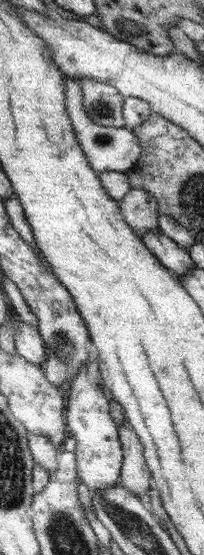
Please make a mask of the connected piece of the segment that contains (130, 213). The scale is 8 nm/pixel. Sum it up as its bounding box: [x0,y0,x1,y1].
[120,188,159,236]

